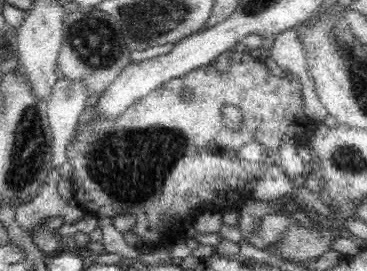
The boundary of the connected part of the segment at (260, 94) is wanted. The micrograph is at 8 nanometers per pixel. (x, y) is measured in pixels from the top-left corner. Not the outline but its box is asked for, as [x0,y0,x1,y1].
[67,51,318,251]

